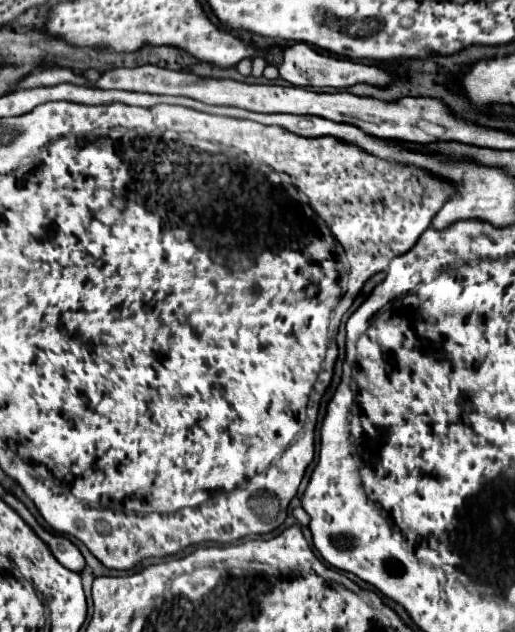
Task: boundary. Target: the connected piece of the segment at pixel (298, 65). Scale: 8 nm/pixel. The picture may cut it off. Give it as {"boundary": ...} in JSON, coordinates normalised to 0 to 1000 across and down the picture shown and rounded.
{"boundary":[[[569,70],[550,76],[550,95],[546,101],[538,101],[542,120],[569,133],[569,136],[584,136],[584,139],[678,139],[693,130],[724,130],[728,136],[744,136],[748,130],[755,130],[755,117],[748,117],[748,111],[732,108],[732,104],[713,104],[713,101],[697,101],[697,98],[682,98],[682,95],[662,95],[650,89],[631,89],[619,85],[616,79],[608,79],[600,70]]]}

